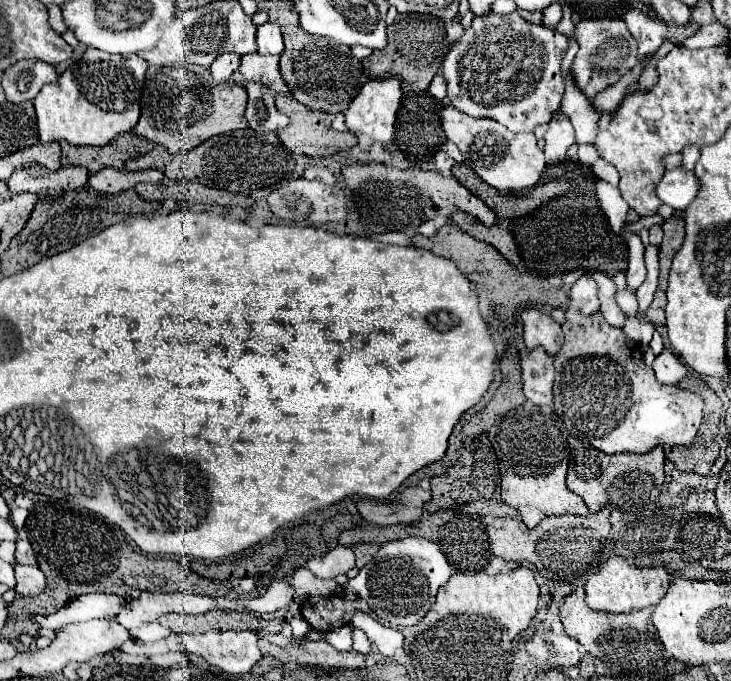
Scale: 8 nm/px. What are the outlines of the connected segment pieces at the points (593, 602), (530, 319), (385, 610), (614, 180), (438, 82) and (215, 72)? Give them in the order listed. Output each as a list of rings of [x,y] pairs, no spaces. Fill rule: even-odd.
[[[611,555],[607,561],[593,567],[593,575],[585,583],[587,605],[595,611],[609,613],[631,613],[643,607],[657,605],[669,587],[669,573],[663,567],[635,567],[619,555]]]
[[[531,307],[531,309],[521,311],[521,319],[523,319],[523,329],[525,329],[523,339],[525,339],[527,349],[541,345],[551,355],[555,355],[561,349],[561,343],[563,343],[561,325],[555,323],[547,313]]]
[[[405,537],[381,545],[373,561],[369,561],[357,577],[349,579],[343,591],[355,593],[359,599],[367,601],[371,611],[385,623],[409,627],[427,615],[439,587],[443,587],[449,577],[451,565],[433,541],[421,537]]]
[[[599,159],[599,161],[595,163],[595,173],[597,173],[599,179],[603,179],[603,181],[607,181],[607,183],[611,183],[611,185],[617,185],[617,183],[619,183],[619,173],[617,173],[617,169],[615,169],[611,163],[603,161],[603,159]]]
[[[437,73],[437,77],[431,81],[429,85],[429,91],[435,99],[443,99],[445,97],[445,79],[441,77],[441,73]]]
[[[223,53],[223,55],[219,55],[213,61],[213,65],[209,67],[209,71],[211,71],[211,75],[213,75],[213,79],[217,83],[223,83],[223,81],[229,81],[231,73],[237,67],[239,67],[239,55],[237,53]]]

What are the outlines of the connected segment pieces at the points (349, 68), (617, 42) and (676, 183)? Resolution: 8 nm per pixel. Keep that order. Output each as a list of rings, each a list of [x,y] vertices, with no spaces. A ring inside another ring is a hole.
[[[289,1],[259,3],[259,9],[267,7],[269,7],[269,21],[281,27],[285,39],[285,51],[281,53],[279,69],[285,85],[289,87],[289,93],[309,109],[319,109],[327,113],[345,111],[351,99],[359,93],[359,87],[363,87],[363,83],[367,81],[361,61],[353,57],[349,47],[305,33],[299,25],[299,17],[289,9]]]
[[[581,19],[575,25],[573,35],[579,43],[579,53],[573,61],[573,75],[579,89],[587,97],[613,85],[613,81],[617,81],[625,69],[631,69],[637,63],[637,41],[621,19]]]
[[[681,167],[673,169],[673,171],[665,171],[663,179],[657,183],[657,197],[673,207],[673,209],[685,209],[697,195],[699,183],[693,175],[693,171],[685,171]]]

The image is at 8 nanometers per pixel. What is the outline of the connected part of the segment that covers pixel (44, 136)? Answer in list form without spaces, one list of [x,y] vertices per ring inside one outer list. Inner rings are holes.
[[[87,49],[85,55],[59,75],[57,83],[43,85],[33,99],[41,141],[67,141],[69,145],[107,145],[139,121],[139,103],[147,61],[139,55],[111,55]]]

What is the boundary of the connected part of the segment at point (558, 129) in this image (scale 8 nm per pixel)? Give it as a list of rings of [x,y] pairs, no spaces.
[[[561,111],[553,115],[549,121],[549,129],[545,133],[545,159],[549,165],[557,165],[565,161],[567,149],[575,143],[575,133],[569,117]]]

